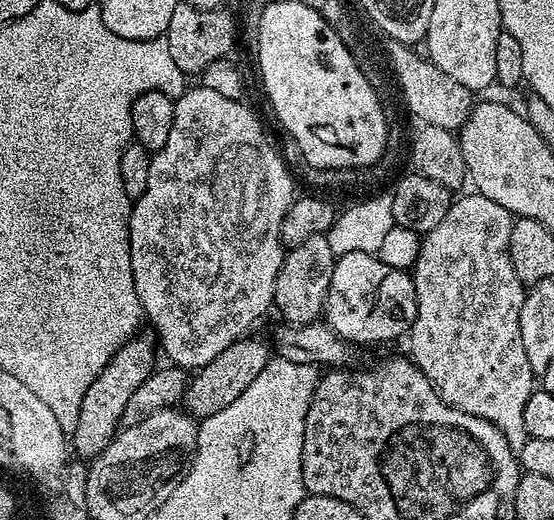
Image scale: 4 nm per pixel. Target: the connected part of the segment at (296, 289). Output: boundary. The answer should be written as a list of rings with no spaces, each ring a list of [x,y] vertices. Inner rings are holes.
[[[326,234],[308,236],[304,244],[287,249],[282,259],[282,267],[274,285],[275,311],[282,313],[281,321],[291,326],[303,326],[319,321],[326,309],[328,284],[332,284],[332,272],[336,256],[328,244]]]

